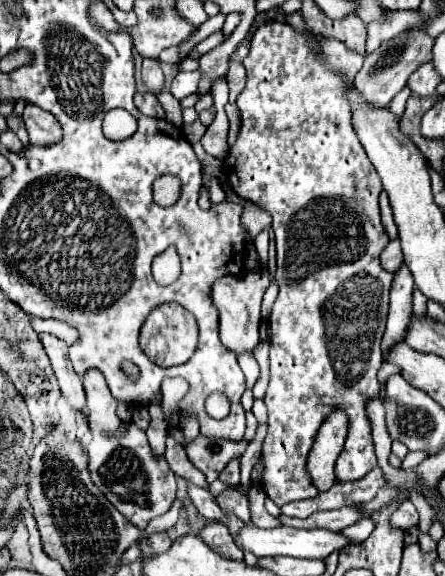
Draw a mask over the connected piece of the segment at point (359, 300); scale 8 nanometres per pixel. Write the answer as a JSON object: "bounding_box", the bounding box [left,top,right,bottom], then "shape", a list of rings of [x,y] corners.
{"bounding_box":[225,20,395,506],"shape":[[[267,20],[257,28],[251,52],[243,60],[247,84],[235,102],[241,114],[241,128],[237,142],[229,148],[225,158],[229,186],[235,194],[267,206],[273,216],[277,242],[277,272],[273,280],[279,286],[279,294],[269,318],[271,352],[269,388],[265,396],[269,430],[261,450],[265,466],[261,488],[277,506],[319,494],[307,474],[307,456],[319,426],[331,410],[343,408],[349,418],[349,436],[335,462],[335,476],[341,482],[353,482],[377,466],[365,406],[379,396],[377,370],[383,364],[379,344],[387,322],[389,288],[395,274],[387,272],[379,262],[379,254],[389,244],[379,216],[379,194],[383,186],[357,140],[345,100],[345,90],[354,82],[363,56],[345,48],[339,40],[323,36],[321,49],[322,56],[317,56],[309,50],[305,36],[291,30],[285,22]]]}

